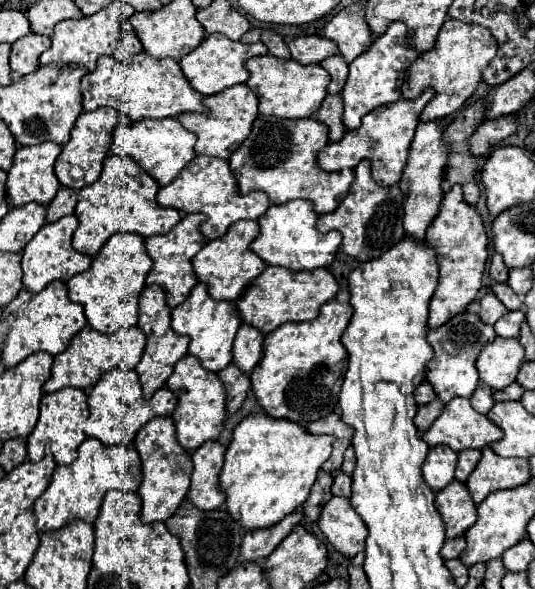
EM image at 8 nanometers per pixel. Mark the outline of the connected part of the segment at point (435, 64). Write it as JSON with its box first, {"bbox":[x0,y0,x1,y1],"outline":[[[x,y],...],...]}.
{"bbox":[402,19,498,121],"outline":[[[448,19],[436,39],[434,49],[422,53],[412,67],[408,69],[408,81],[404,83],[402,89],[402,97],[404,99],[416,99],[426,87],[434,87],[436,95],[432,97],[432,101],[424,107],[420,119],[424,121],[438,121],[442,117],[448,117],[452,113],[456,113],[468,97],[474,95],[476,87],[482,81],[482,73],[488,67],[488,63],[492,61],[492,57],[498,51],[498,43],[492,35],[492,31],[488,31],[482,25],[472,25],[460,19]]]}

